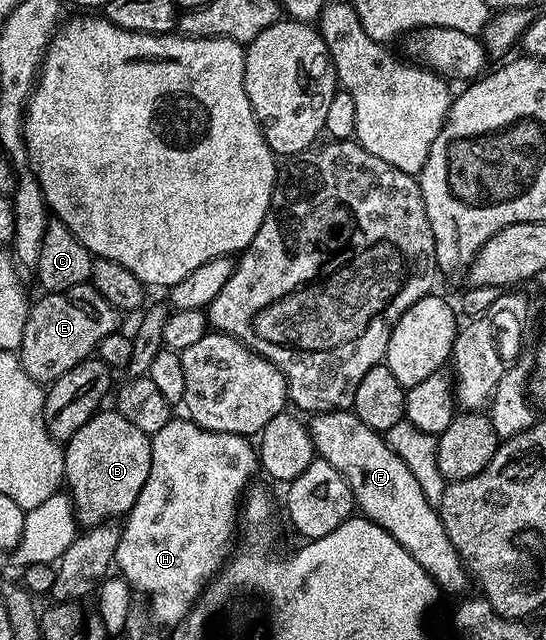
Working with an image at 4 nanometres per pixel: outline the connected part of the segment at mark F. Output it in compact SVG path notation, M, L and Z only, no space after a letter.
M353 410L323 411L315 414L311 419L314 420L309 420L308 428L314 442L315 452L321 458L326 459L328 465L334 466L342 474L344 481L348 481L348 485L352 489L355 508L365 518L384 528L393 539L400 541L400 545L404 545L404 549L408 549L410 556L434 578L434 582L443 592L451 591L452 594L461 596L463 594L461 591L466 587L466 579L468 583L466 564L463 563L456 545L452 545L452 541L444 529L439 508L425 499L419 482L416 481L416 477L413 476L405 461L390 448L387 440L379 432L364 425L364 421L360 421L360 417L356 417Z

